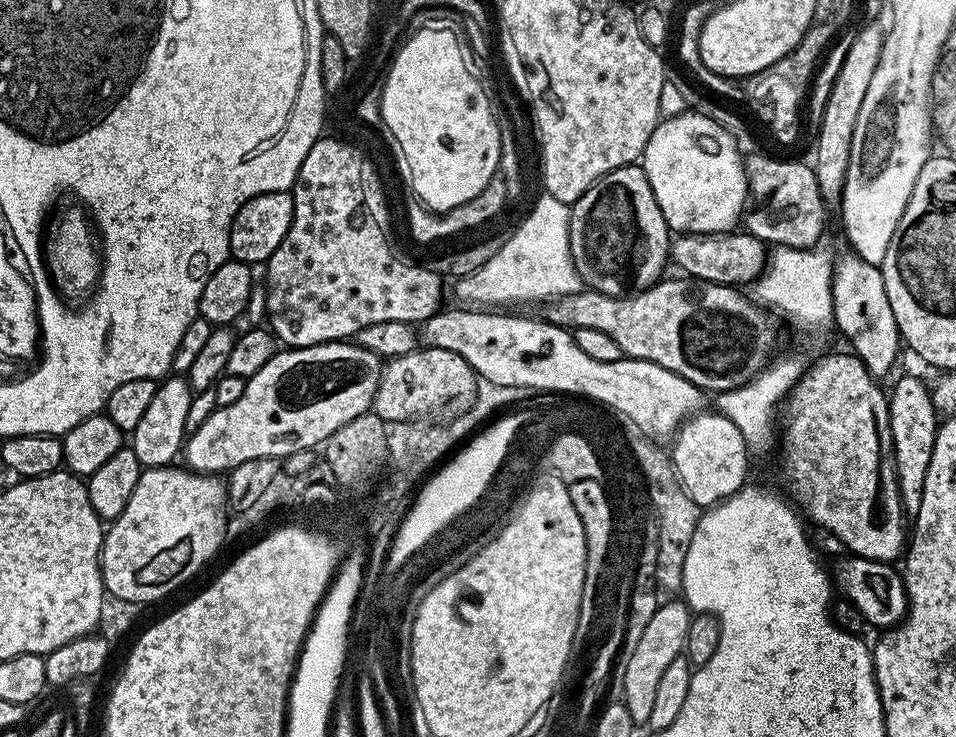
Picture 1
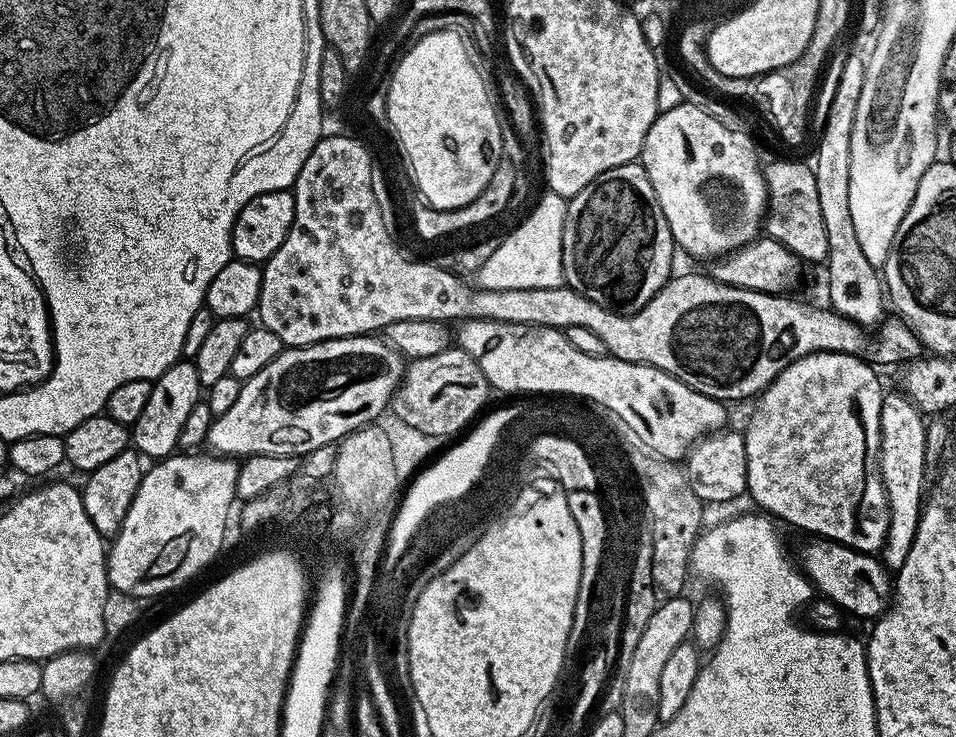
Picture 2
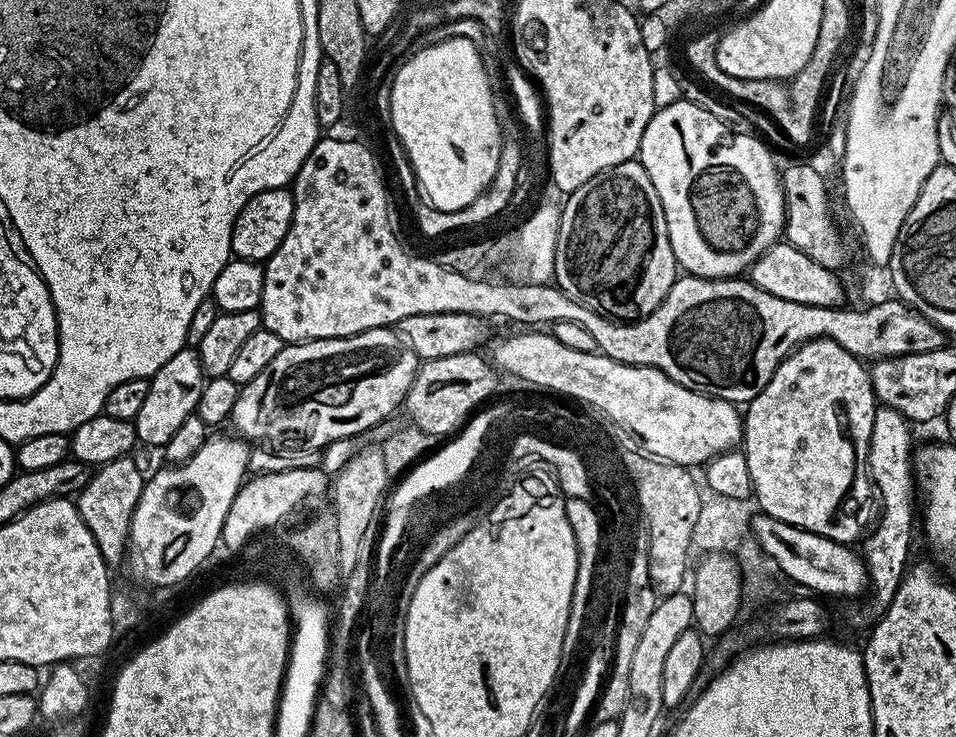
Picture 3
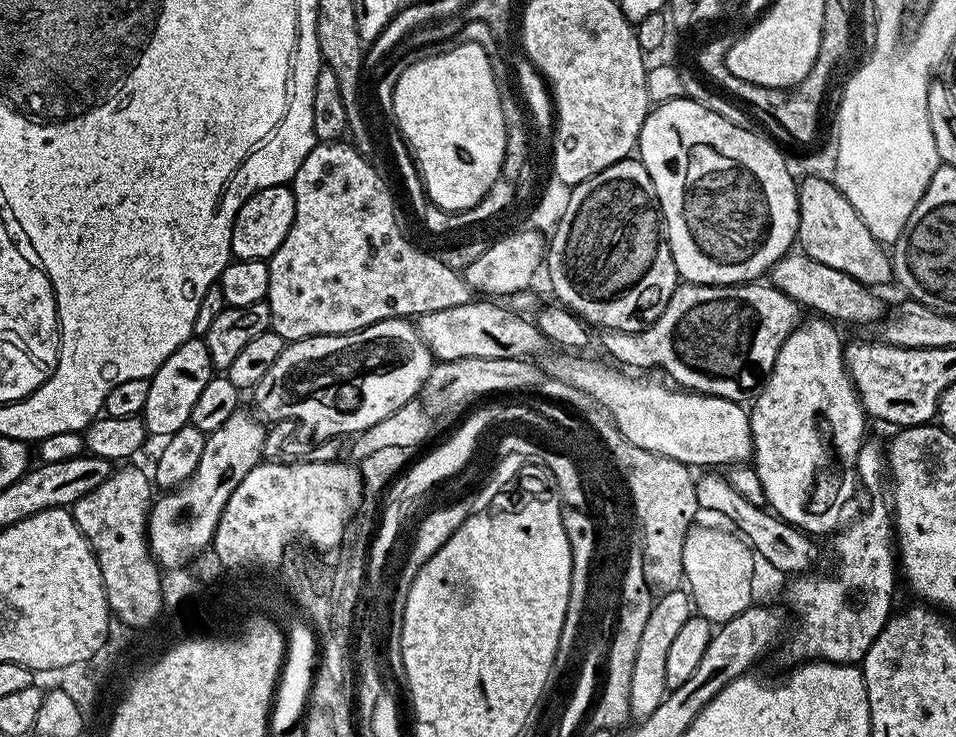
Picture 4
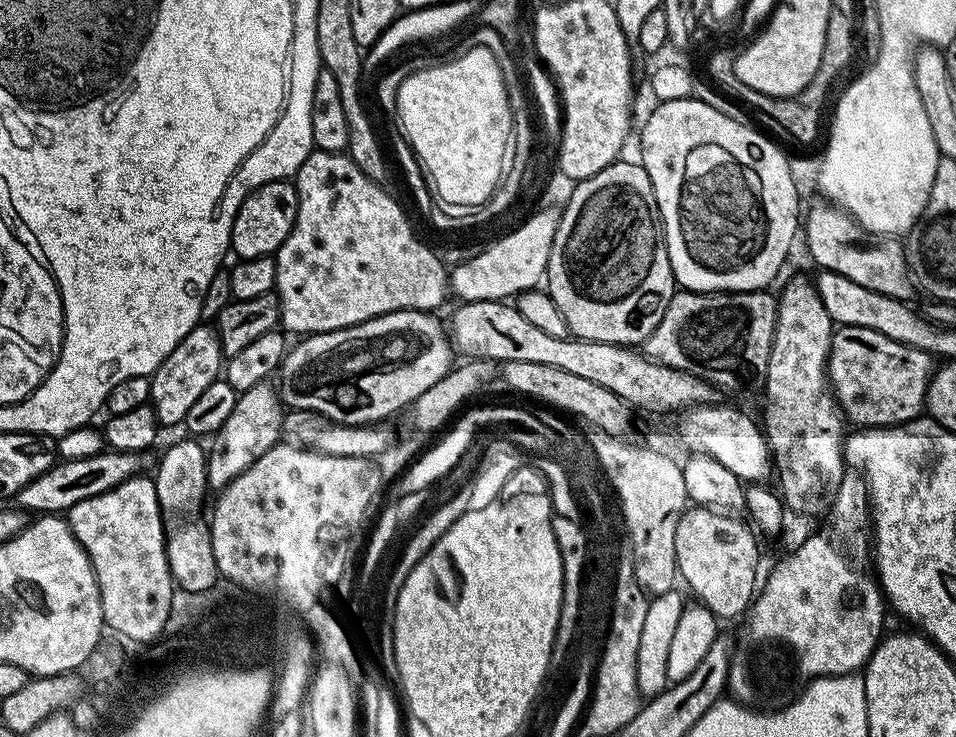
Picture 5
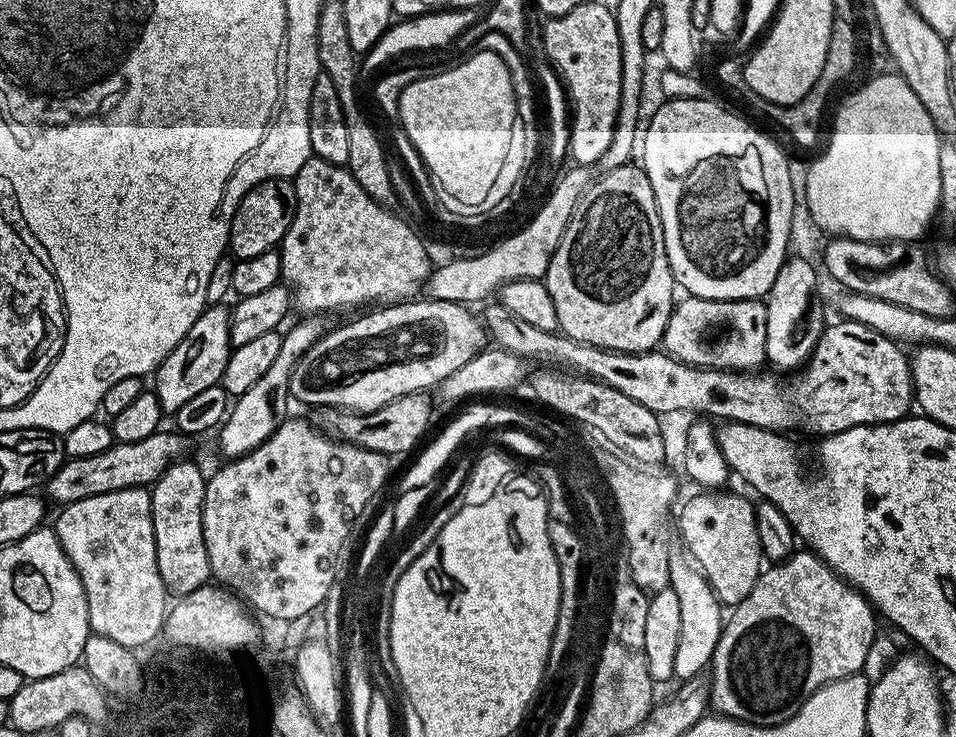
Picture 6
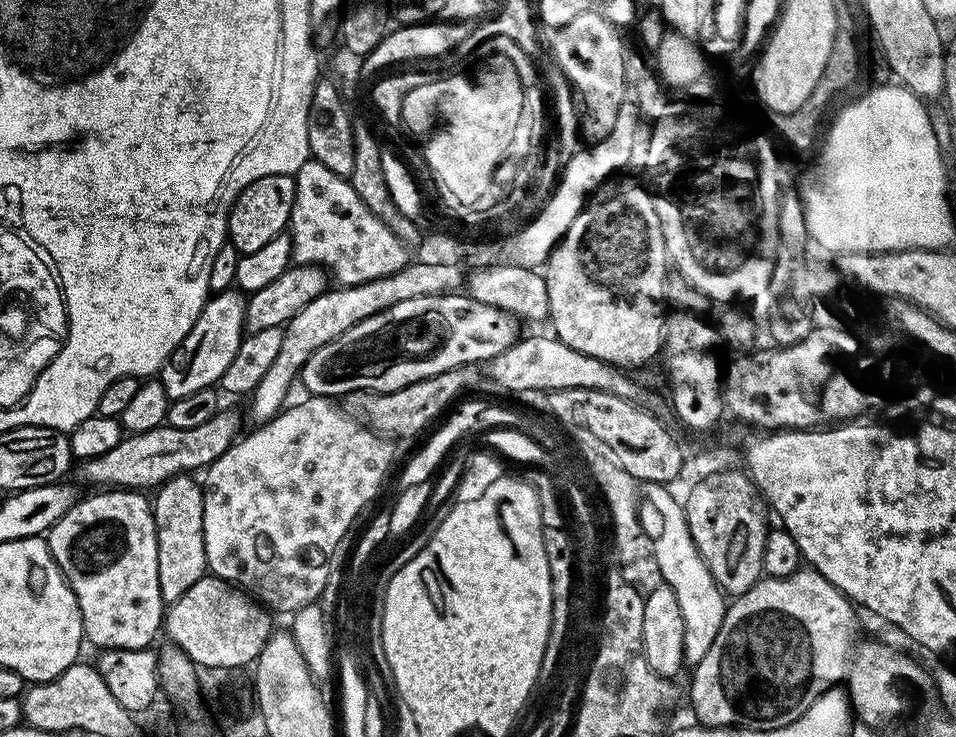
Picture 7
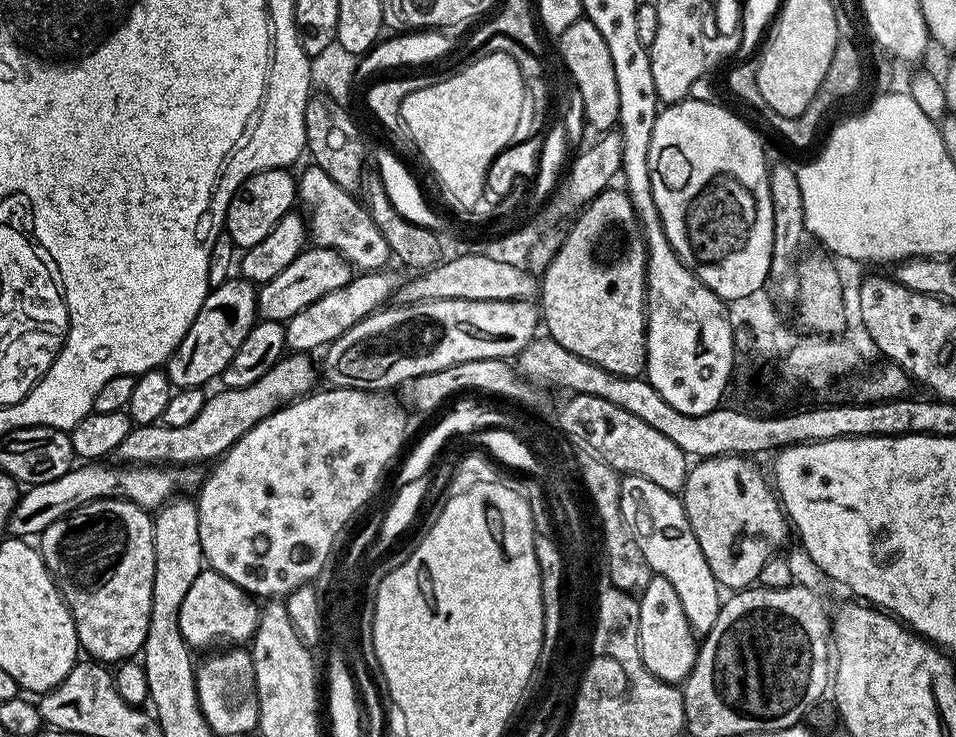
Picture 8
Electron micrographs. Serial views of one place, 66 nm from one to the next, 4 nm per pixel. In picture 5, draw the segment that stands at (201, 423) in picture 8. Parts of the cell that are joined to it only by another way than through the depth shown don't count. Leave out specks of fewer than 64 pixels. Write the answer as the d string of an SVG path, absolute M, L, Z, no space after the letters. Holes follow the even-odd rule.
M105 450L94 454L94 458L78 458L77 460L60 460L50 470L38 474L18 493L18 504L25 513L31 514L64 514L78 502L86 502L86 498L94 498L98 494L106 494L114 490L122 482L132 476L141 475L141 453L114 452Z

